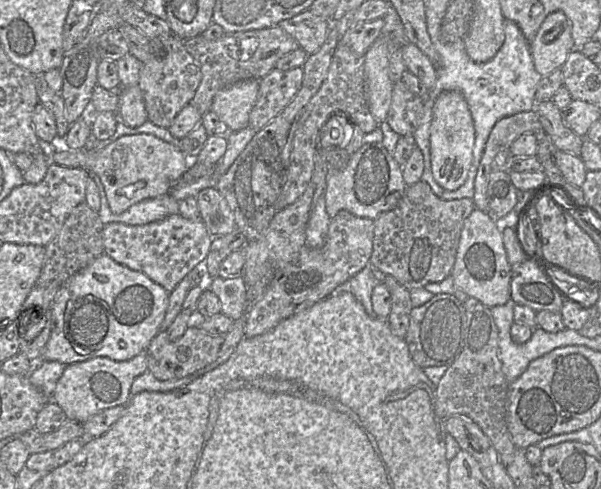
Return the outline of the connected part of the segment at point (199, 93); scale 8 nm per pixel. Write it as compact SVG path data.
M279 26L225 33L221 38L213 41L198 35L183 40L183 45L202 72L202 80L190 101L202 115L210 111L218 91L242 80L265 77L275 68L281 57L300 47L297 41Z

